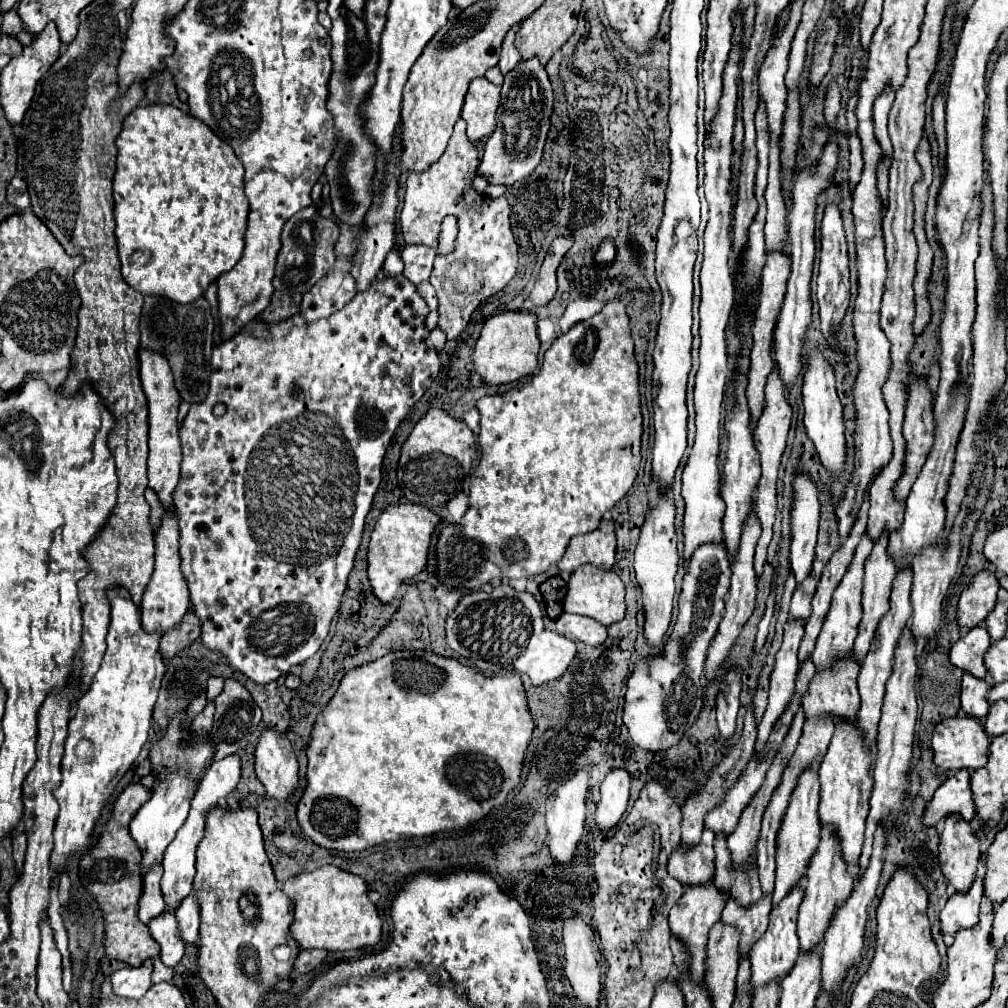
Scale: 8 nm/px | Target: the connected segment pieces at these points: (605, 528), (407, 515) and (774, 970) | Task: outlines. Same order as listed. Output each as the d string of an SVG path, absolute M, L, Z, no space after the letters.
M601 521L601 525L585 535L571 539L563 559L557 563L563 573L573 573L579 565L591 563L599 569L611 569L615 563L615 525Z
M405 503L405 505L389 505L381 517L375 523L375 529L371 533L369 541L369 581L371 589L377 595L379 601L393 601L395 593L401 589L401 585L425 571L427 567L427 555L429 555L429 545L435 527L441 523L441 519L429 511L423 505L415 503Z
M795 887L795 891L791 891L791 895L787 895L787 899L783 899L779 903L777 909L771 911L771 921L769 927L763 935L763 939L759 939L759 943L755 943L753 951L751 951L751 987L753 991L769 985L771 981L781 981L791 967L795 967L795 961L801 953L799 949L799 939L797 939L797 911L799 905L803 901L803 887Z

